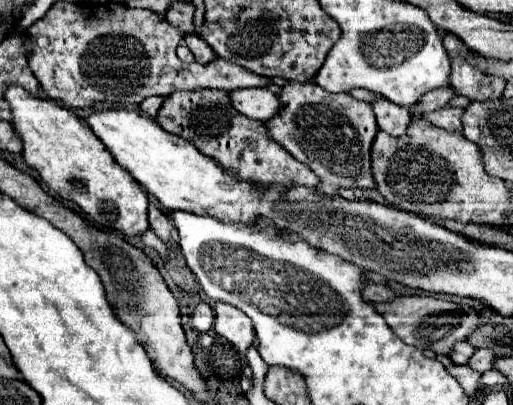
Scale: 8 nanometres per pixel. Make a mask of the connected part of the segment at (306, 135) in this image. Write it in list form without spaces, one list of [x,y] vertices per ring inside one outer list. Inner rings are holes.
[[[287,82],[279,98],[283,102],[283,108],[265,122],[269,128],[269,136],[321,178],[321,182],[317,184],[317,192],[333,198],[337,196],[339,188],[375,188],[375,180],[371,176],[371,162],[347,162],[347,146],[353,146],[353,154],[357,156],[367,156],[371,152],[371,144],[379,131],[372,104],[355,100],[351,94],[325,92],[315,82]]]

